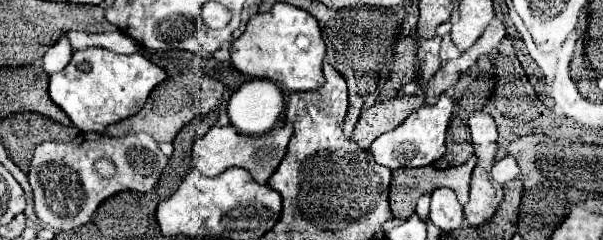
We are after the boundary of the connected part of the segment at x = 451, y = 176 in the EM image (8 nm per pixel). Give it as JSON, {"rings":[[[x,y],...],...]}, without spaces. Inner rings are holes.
{"rings":[[[473,155],[467,163],[463,163],[459,167],[451,167],[451,169],[435,169],[435,167],[427,165],[427,167],[419,167],[419,169],[393,171],[393,175],[395,175],[395,179],[391,179],[391,211],[393,211],[393,217],[397,217],[397,219],[411,217],[415,211],[415,201],[425,193],[433,193],[437,187],[451,187],[457,193],[459,203],[465,205],[469,199],[469,181],[471,181],[471,173],[473,173],[475,163],[477,163],[477,159]]]}

